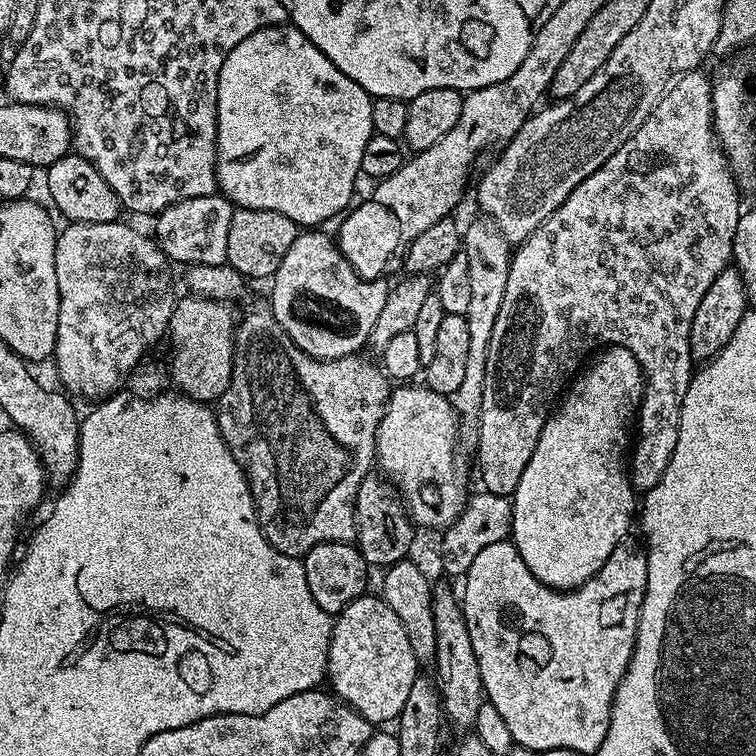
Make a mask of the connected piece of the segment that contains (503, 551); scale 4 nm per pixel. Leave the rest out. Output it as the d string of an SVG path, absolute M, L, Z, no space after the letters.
M625 538L618 546L614 546L614 554L610 554L610 558L606 558L606 562L598 569L596 573L585 584L579 584L577 588L570 588L561 590L558 588L551 588L543 584L538 578L532 576L530 566L526 566L526 562L522 562L522 554L518 554L515 544L509 542L507 539L500 542L495 542L492 546L487 546L486 549L479 551L477 558L471 563L466 576L463 577L464 592L462 591L462 607L464 616L468 622L468 629L470 630L470 642L474 646L474 654L478 658L478 670L482 674L482 686L484 687L484 694L487 703L494 706L494 710L498 710L498 715L506 722L506 727L510 729L513 741L521 748L533 748L534 750L550 750L551 748L565 748L566 750L574 750L577 754L594 754L598 750L598 746L602 746L602 738L606 738L606 730L610 730L610 714L612 713L612 703L614 702L614 694L616 688L622 682L622 678L628 669L628 663L632 657L632 651L636 645L636 631L638 630L638 622L640 621L640 607L644 601L646 594L646 582L648 581L648 553L643 547L640 548L632 541L632 538Z

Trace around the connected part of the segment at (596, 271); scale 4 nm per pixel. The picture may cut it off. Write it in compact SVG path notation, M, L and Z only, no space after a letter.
M697 70L677 78L654 106L646 122L638 126L635 134L626 142L622 142L622 146L618 146L618 150L610 154L610 158L606 158L604 165L594 170L590 178L581 182L570 194L570 198L566 198L566 202L562 202L562 206L558 206L558 210L554 210L554 214L550 214L550 218L546 218L546 222L542 222L542 226L538 226L538 230L534 230L534 234L530 234L513 251L510 274L506 278L506 294L502 298L502 308L498 310L498 322L494 322L494 334L490 334L490 354L486 358L486 386L482 390L478 430L480 444L474 450L474 456L480 463L483 491L507 498L516 491L518 481L522 479L522 470L526 470L526 462L530 462L530 457L534 455L534 446L538 446L542 426L548 421L558 397L581 367L580 359L595 344L630 350L630 354L638 358L640 370L644 373L644 394L640 398L638 409L640 437L637 440L635 437L630 448L630 479L633 489L640 494L649 492L654 486L658 486L662 474L666 474L666 466L670 466L670 458L674 458L674 446L678 446L678 426L682 426L682 398L686 398L686 390L690 386L694 371L694 361L690 354L690 322L694 322L694 310L698 310L702 294L706 294L714 278L718 278L718 274L722 274L722 270L729 267L734 246L734 230L738 230L738 218L742 211L741 189L736 187L728 158L720 147L716 131L712 128L712 80L704 77L702 73L703 71Z

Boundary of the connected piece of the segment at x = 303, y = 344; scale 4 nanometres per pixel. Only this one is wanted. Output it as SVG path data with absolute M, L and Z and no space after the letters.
M304 230L296 235L271 284L274 318L303 352L319 360L357 355L360 347L369 343L390 289L387 279L363 280L346 262L339 243L324 230Z

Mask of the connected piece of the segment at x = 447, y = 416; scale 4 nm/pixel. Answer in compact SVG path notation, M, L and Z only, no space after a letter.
M427 386L391 389L384 417L376 431L376 460L381 473L396 485L413 525L445 530L464 512L464 464L456 453L456 411L449 397Z

